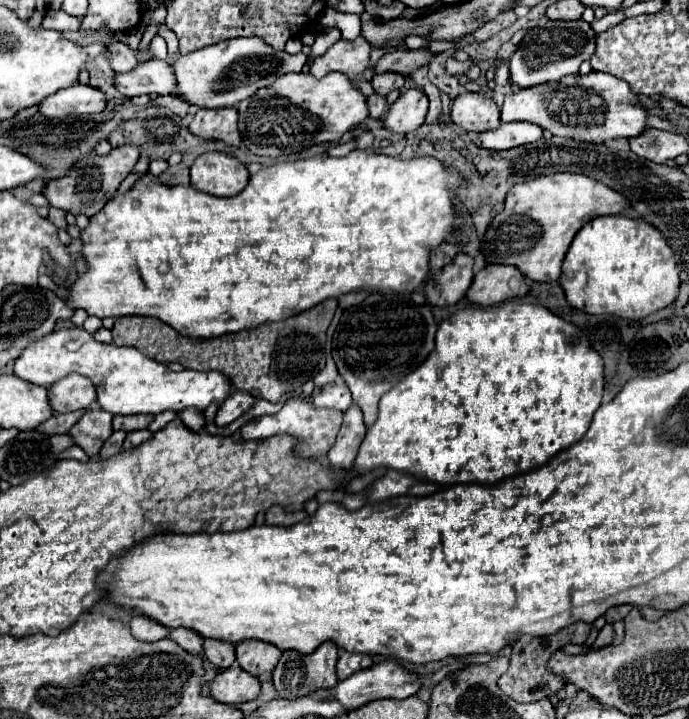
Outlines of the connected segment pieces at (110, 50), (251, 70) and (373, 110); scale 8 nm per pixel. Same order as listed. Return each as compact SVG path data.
M113 43L107 47L107 55L109 55L109 63L111 63L111 69L115 73L125 73L125 71L131 71L135 65L137 65L137 53L131 51L127 45L123 43Z
M235 37L221 41L219 45L193 51L191 55L181 55L179 59L171 61L171 67L175 71L175 79L179 81L179 87L175 91L179 99L205 109L223 109L237 107L239 101L255 95L257 89L271 85L285 73L299 73L305 63L307 57L303 53L289 55L285 51L273 51L273 47L269 47L259 37Z
M369 95L367 97L367 107L369 107L369 117L373 117L373 119L379 119L381 115L383 115L383 111L385 111L385 105L387 105L387 101L385 101L385 97L381 97L381 95Z

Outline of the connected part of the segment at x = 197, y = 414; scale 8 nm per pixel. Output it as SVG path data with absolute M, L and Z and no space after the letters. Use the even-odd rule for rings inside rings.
M189 407L189 409L185 409L185 411L179 411L179 417L181 417L181 421L183 421L187 427L191 427L193 431L197 431L197 429L201 429L201 427L205 425L203 411L193 409L193 407Z

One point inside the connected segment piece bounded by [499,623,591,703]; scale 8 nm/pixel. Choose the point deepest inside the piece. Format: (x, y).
(527, 679)

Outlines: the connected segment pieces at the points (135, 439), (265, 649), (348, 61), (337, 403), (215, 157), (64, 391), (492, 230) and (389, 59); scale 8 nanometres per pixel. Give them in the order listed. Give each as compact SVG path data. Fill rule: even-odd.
M141 429L141 431L131 431L127 433L127 439L123 443L123 449L133 449L133 447L139 447L143 445L145 441L149 441L153 437L153 433L149 429Z
M241 641L237 645L237 663L251 675L261 677L263 673L273 673L281 651L265 641Z
M357 37L355 41L339 39L323 57L311 63L311 75L321 79L327 73L337 71L353 79L371 67L369 55L371 55L371 45L363 37Z
M333 381L327 383L315 397L313 397L313 405L315 407L331 407L331 409L339 409L339 411L347 411L351 407L351 393L349 387L343 381Z
M203 153L191 165L191 187L215 197L233 197L249 181L247 167L225 153Z
M71 373L49 387L49 403L55 413L89 409L95 403L95 387L79 373Z
M555 173L511 187L505 207L497 213L481 239L481 253L489 265L513 265L531 281L557 281L561 263L575 233L595 217L617 215L629 201L607 185L579 173Z
M391 49L387 51L377 65L373 67L373 73L383 73L383 71L391 71L391 73L399 73L399 75L411 75L417 67L429 63L433 57L433 53L429 53L427 49L417 49L417 51L409 51L409 49Z

